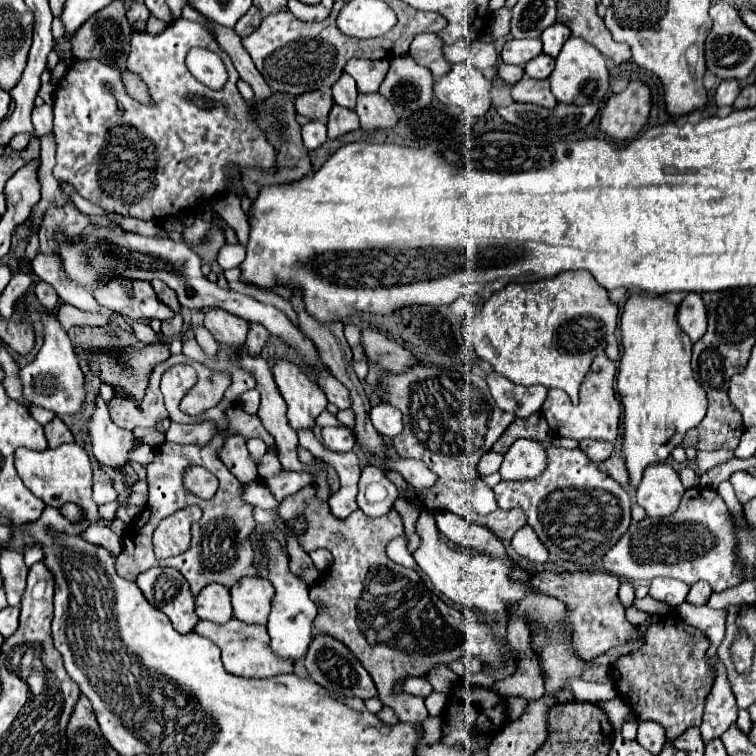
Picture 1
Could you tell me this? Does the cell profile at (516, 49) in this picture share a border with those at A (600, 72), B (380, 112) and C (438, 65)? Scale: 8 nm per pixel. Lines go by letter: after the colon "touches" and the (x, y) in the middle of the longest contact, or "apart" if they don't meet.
A: apart
B: apart
C: apart

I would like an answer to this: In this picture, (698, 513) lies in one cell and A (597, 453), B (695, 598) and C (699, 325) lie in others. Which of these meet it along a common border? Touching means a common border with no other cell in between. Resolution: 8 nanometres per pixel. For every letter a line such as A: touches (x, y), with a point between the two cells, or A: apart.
A: apart
B: touches (704, 581)
C: apart

